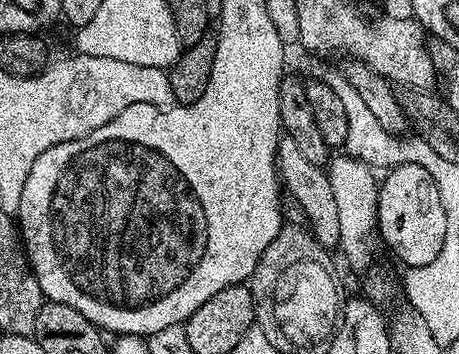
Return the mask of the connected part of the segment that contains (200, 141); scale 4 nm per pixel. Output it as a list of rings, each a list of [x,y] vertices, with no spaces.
[[[216,51],[214,53],[214,69],[210,69],[210,81],[206,85],[206,93],[202,93],[202,97],[198,97],[198,101],[187,105],[173,105],[166,108],[155,107],[149,103],[135,103],[130,105],[130,109],[122,109],[122,113],[118,113],[118,117],[114,117],[106,125],[94,129],[86,137],[75,139],[74,141],[66,141],[62,145],[54,145],[50,149],[46,149],[46,153],[42,153],[42,157],[38,157],[38,161],[34,161],[34,165],[30,169],[30,177],[26,177],[26,185],[22,185],[21,205],[18,212],[18,230],[24,245],[24,252],[28,255],[28,263],[32,266],[32,272],[42,289],[45,300],[62,302],[63,305],[73,306],[78,313],[82,313],[83,317],[88,318],[96,328],[99,328],[104,333],[116,331],[115,334],[117,336],[139,335],[147,337],[158,333],[158,329],[166,329],[166,325],[183,323],[185,319],[192,316],[194,309],[198,309],[198,305],[206,305],[206,301],[210,301],[210,297],[214,297],[214,293],[239,283],[247,284],[252,278],[262,253],[266,253],[270,241],[274,241],[274,237],[278,237],[282,226],[282,220],[280,220],[282,184],[280,173],[276,166],[276,150],[282,138],[280,110],[278,109],[278,89],[280,88],[280,80],[284,78],[285,74],[286,59],[220,59],[220,54]]]

